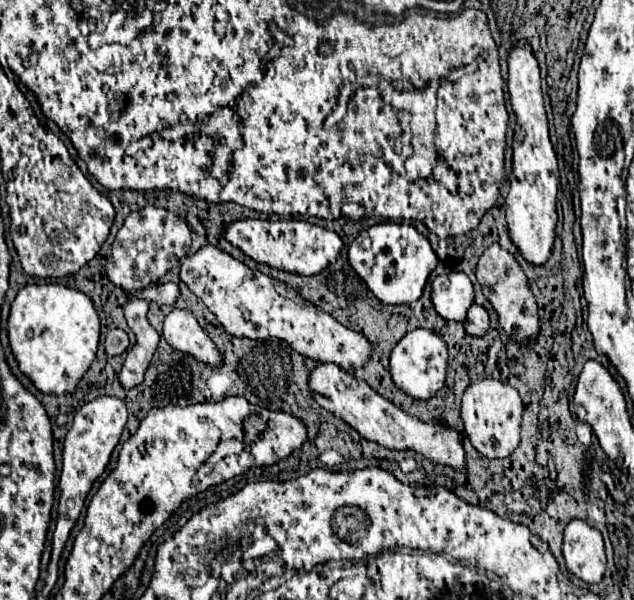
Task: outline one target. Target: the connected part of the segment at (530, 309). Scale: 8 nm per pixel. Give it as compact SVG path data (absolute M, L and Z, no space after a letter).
M498 245L488 247L482 253L480 261L478 261L476 279L482 287L482 293L488 297L488 301L496 309L498 319L500 319L500 327L510 337L514 337L516 341L522 341L522 339L534 337L538 333L538 327L540 327L540 323L538 323L538 305L536 305L536 299L534 299L532 291L528 289L528 279L526 279L522 267L518 265L512 254L504 251Z

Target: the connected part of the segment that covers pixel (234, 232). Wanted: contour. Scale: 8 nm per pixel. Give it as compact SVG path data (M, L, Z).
M240 219L232 221L224 229L226 241L230 241L234 247L242 249L250 259L256 263L264 263L268 267L288 271L288 273L298 273L298 275L316 275L322 269L326 269L330 263L336 261L340 249L342 249L342 239L328 229L322 229L318 225L312 225L308 221L262 221L262 219Z

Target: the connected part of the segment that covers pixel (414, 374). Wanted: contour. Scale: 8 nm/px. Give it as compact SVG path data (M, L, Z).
M414 329L414 331L406 333L390 353L392 381L400 391L404 391L412 399L422 399L422 401L432 399L438 393L438 389L442 389L442 385L444 385L446 359L448 359L446 345L434 331Z

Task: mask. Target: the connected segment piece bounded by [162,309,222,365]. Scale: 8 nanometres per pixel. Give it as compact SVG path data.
M172 309L164 319L162 335L172 349L190 353L196 359L214 365L222 361L222 355L218 355L218 349L214 347L210 337L204 333L204 329L198 325L196 317L188 309Z

